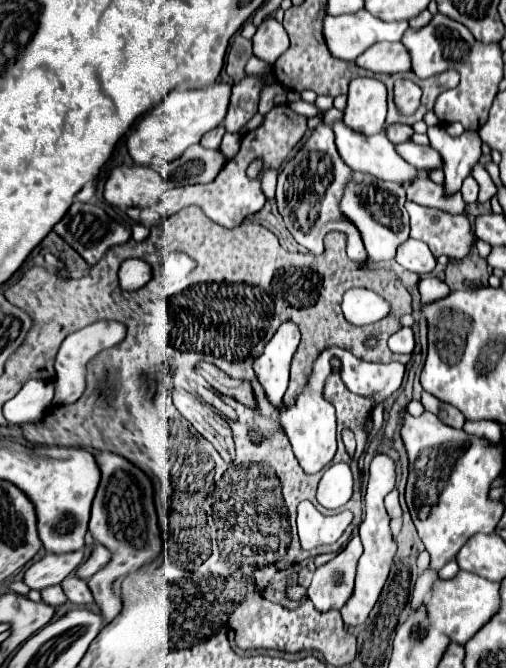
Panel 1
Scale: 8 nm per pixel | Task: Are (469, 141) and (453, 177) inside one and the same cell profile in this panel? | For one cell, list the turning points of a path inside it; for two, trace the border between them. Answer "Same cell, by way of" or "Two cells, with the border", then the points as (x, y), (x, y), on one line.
Same cell, by way of (452, 164)

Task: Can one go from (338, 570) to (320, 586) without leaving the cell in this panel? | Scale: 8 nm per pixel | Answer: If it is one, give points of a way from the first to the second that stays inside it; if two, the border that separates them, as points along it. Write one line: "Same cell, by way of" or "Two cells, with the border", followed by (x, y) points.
Same cell, by way of (326, 575)

